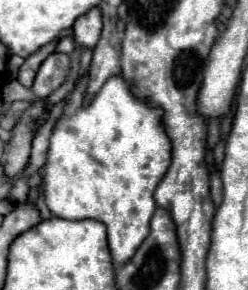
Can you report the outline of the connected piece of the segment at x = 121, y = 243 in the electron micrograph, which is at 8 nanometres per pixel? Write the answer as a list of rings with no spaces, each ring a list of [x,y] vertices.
[[[122,76],[108,78],[88,106],[82,106],[84,90],[86,90],[86,78],[68,96],[68,106],[52,130],[48,160],[42,168],[44,200],[50,212],[58,218],[64,220],[92,218],[106,224],[112,262],[118,268],[124,262],[128,262],[128,258],[132,258],[132,254],[138,250],[138,246],[150,232],[150,218],[156,210],[154,190],[170,166],[172,146],[160,126],[162,110],[150,108],[142,100],[134,98],[130,86]]]

